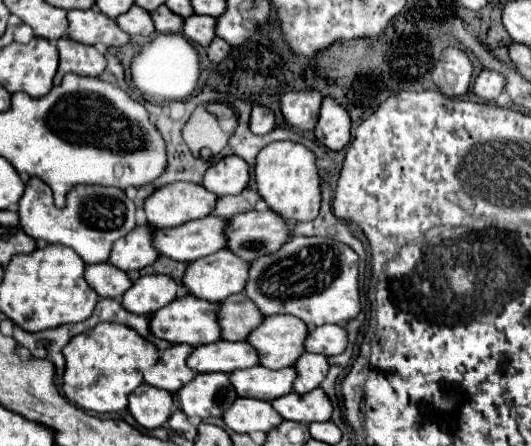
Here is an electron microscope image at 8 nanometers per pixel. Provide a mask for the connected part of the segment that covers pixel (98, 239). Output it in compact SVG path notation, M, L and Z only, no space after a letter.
M37 176L25 182L25 192L19 200L19 224L23 232L35 240L45 240L49 244L63 244L73 248L85 264L107 262L111 244L127 236L135 226L135 204L119 188L77 184L69 190L63 208L53 204L51 188Z

